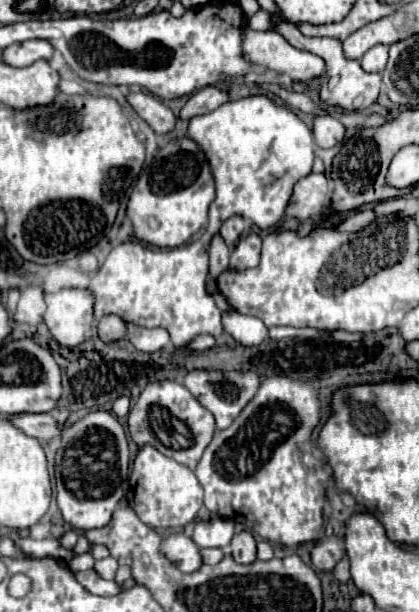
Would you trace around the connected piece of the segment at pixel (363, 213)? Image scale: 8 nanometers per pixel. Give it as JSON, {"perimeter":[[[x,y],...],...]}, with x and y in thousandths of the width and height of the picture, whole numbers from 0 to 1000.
{"perimeter":[[[845,343],[831,356],[797,366],[797,376],[807,376],[807,379],[854,379],[869,369],[878,369],[893,356],[897,356],[893,343]]]}

